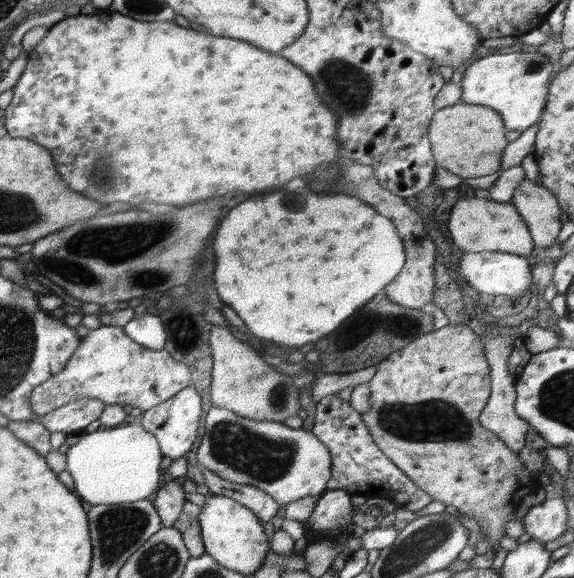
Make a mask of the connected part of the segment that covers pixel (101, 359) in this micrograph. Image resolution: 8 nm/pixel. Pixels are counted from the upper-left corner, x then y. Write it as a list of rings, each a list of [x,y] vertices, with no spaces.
[[[101,325],[82,338],[67,366],[37,386],[29,400],[32,412],[43,416],[79,397],[103,400],[104,405],[130,405],[141,411],[154,408],[190,385],[189,365],[173,359],[164,349],[140,346],[125,335],[121,326]]]

